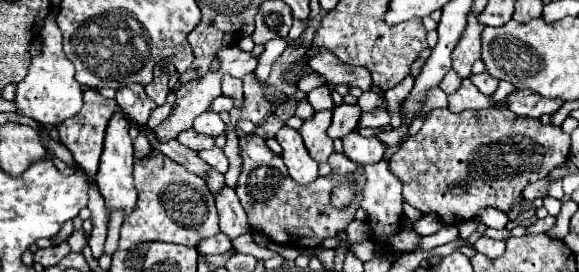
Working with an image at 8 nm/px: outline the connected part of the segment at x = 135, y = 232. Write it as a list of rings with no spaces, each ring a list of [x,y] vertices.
[[[154,150],[150,158],[136,160],[134,182],[138,190],[138,206],[130,214],[130,220],[124,220],[122,224],[120,250],[154,240],[194,246],[220,232],[214,196],[208,190],[206,180],[188,172],[184,166],[176,164],[158,150]]]

